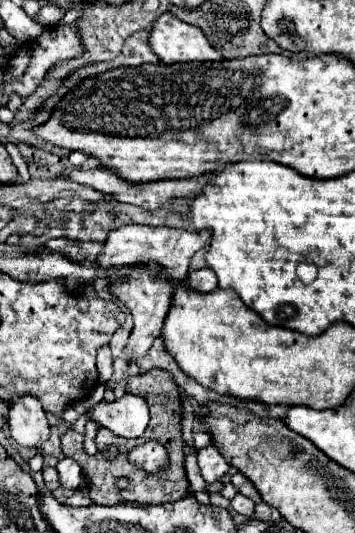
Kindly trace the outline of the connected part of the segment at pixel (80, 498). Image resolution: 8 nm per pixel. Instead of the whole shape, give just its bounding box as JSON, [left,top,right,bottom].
[64,491,93,506]

